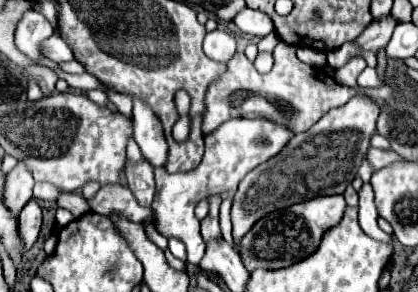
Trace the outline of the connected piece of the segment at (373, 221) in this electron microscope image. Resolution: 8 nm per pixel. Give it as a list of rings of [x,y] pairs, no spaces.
[[[364,183],[358,194],[358,220],[362,230],[376,240],[393,244],[392,237],[383,232],[378,226],[377,219],[379,215],[375,206],[374,191],[371,184]]]

